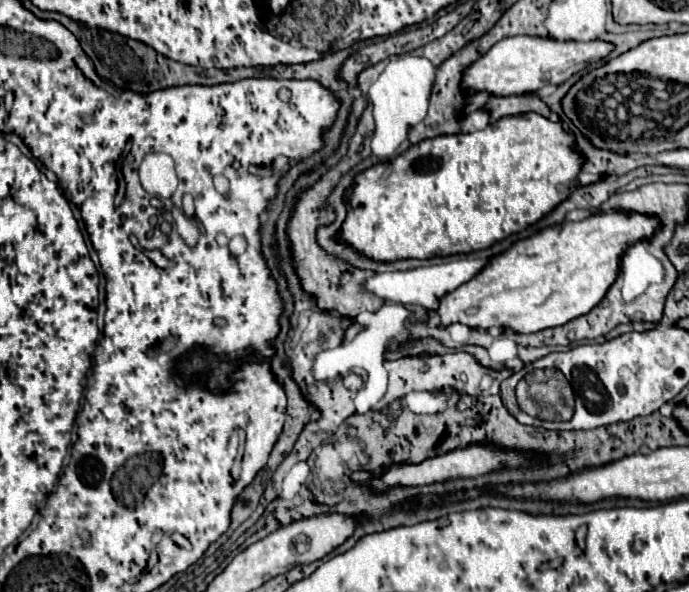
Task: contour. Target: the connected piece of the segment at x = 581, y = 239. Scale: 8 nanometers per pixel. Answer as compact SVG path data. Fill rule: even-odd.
M604 212L604 214L592 214L584 220L578 220L578 222L568 222L568 224L560 224L560 226L550 226L550 228L544 228L540 230L538 234L534 236L528 236L524 240L518 240L514 242L508 250L504 250L502 254L494 256L488 260L488 264L468 282L464 282L462 286L458 286L456 290L452 292L446 292L442 298L438 298L438 308L436 308L436 314L440 316L440 326L442 328L448 328L450 324L454 322L460 322L460 324L466 324L468 328L480 328L480 330L490 330L492 326L494 328L504 328L504 330L510 330L510 332L518 332L518 334L532 334L532 332L540 332L544 328L556 328L556 326L562 326L586 312L590 312L590 308L594 308L594 304L598 304L598 300L602 300L602 296L606 294L606 290L612 286L612 282L616 280L618 276L618 262L620 262L620 256L624 252L626 246L634 244L634 242L640 242L644 238L650 238L654 234L654 230L660 226L658 218L654 216L644 216L644 214L624 214L624 212Z

